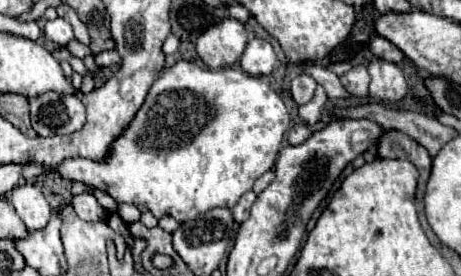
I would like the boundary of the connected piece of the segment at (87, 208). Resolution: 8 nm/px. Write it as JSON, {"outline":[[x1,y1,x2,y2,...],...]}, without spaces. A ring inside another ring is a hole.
{"outline":[[90,191,80,193,80,195,86,195,86,197,72,197,72,207,76,209,80,219,84,219,84,221,104,221,108,217,106,209,98,203,98,199,90,197,92,195]]}

